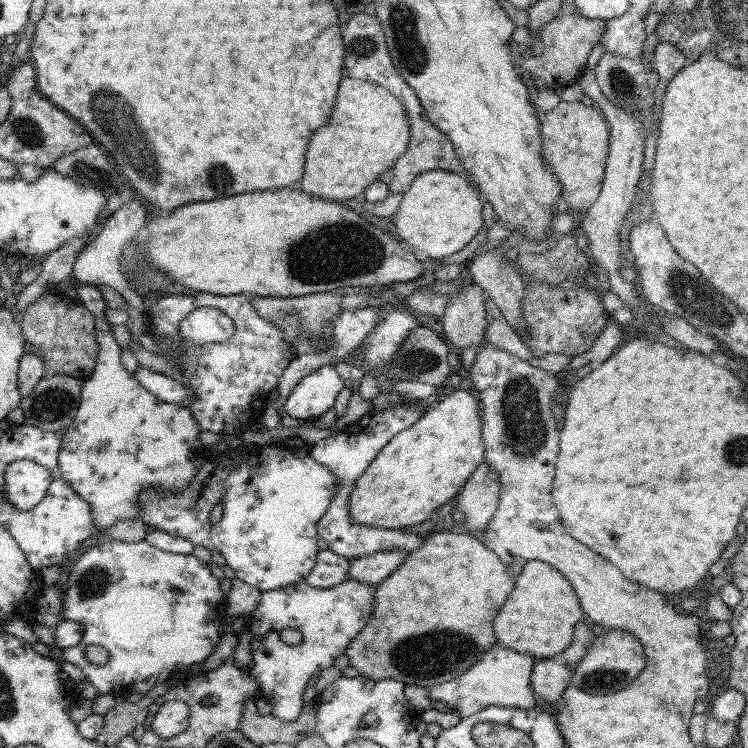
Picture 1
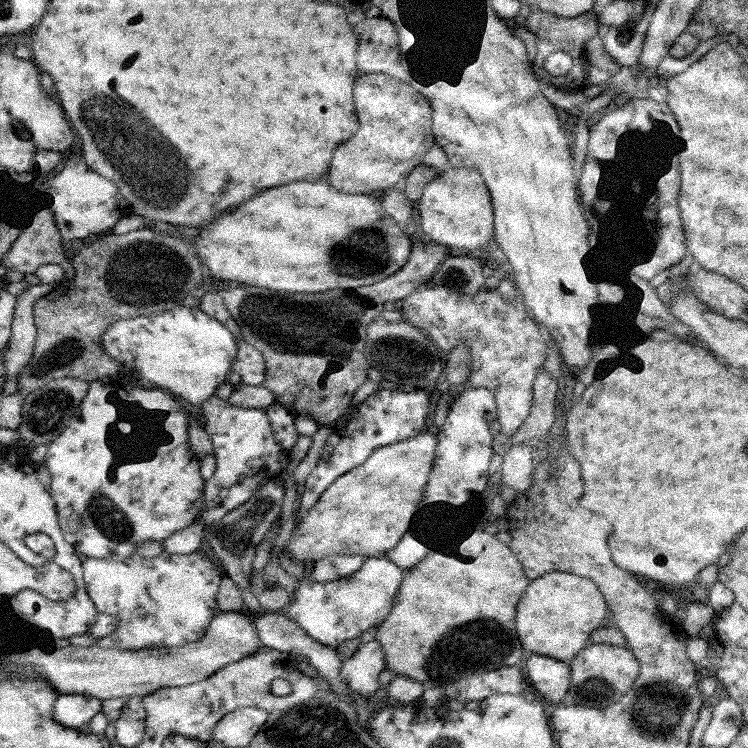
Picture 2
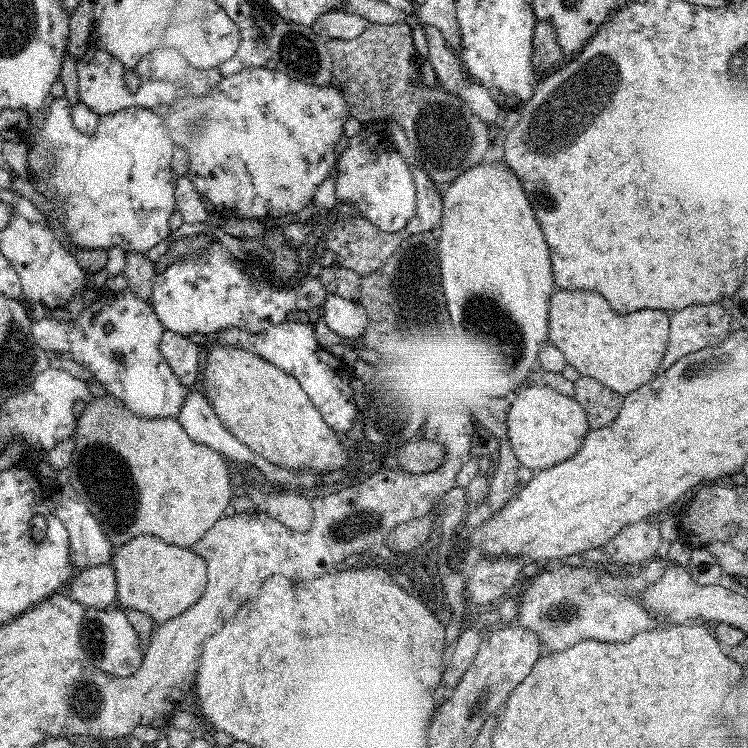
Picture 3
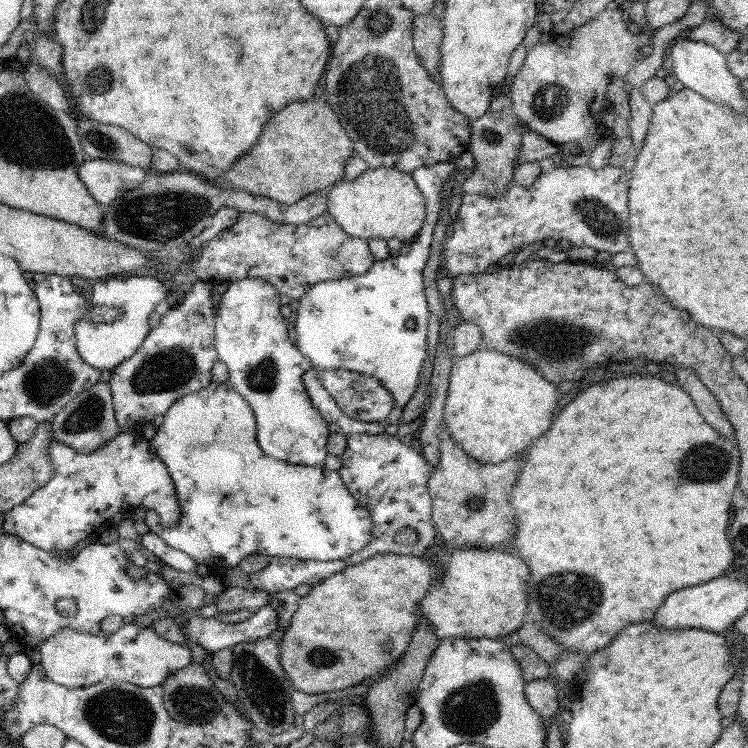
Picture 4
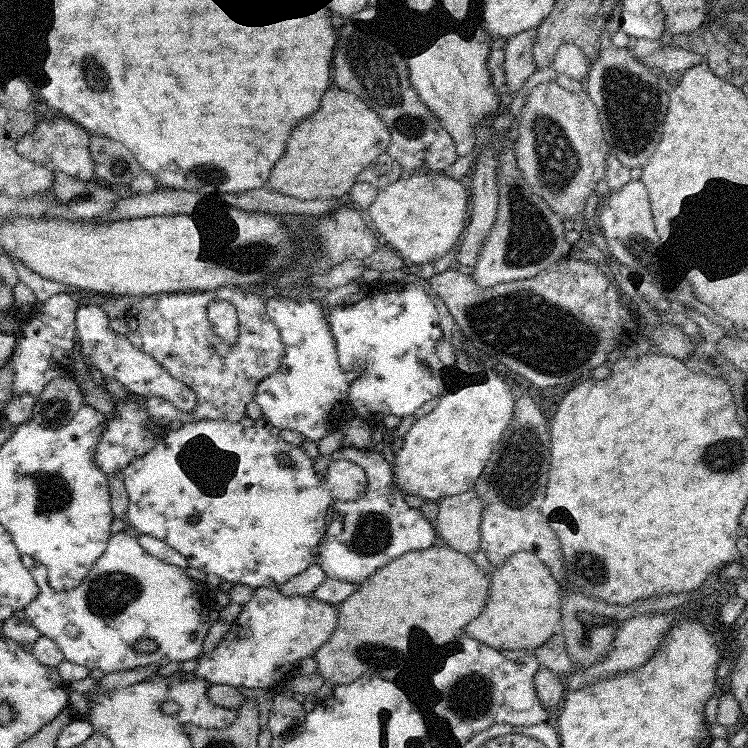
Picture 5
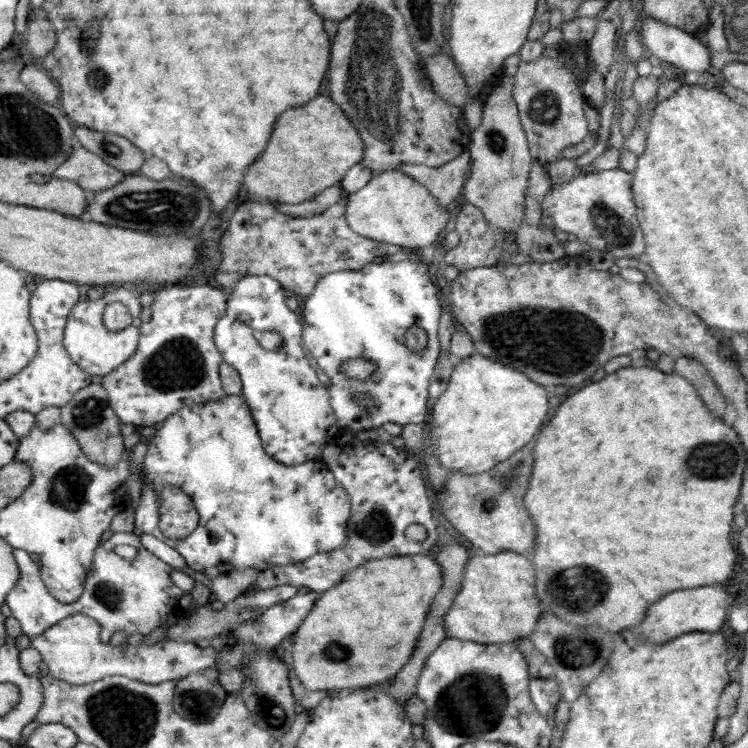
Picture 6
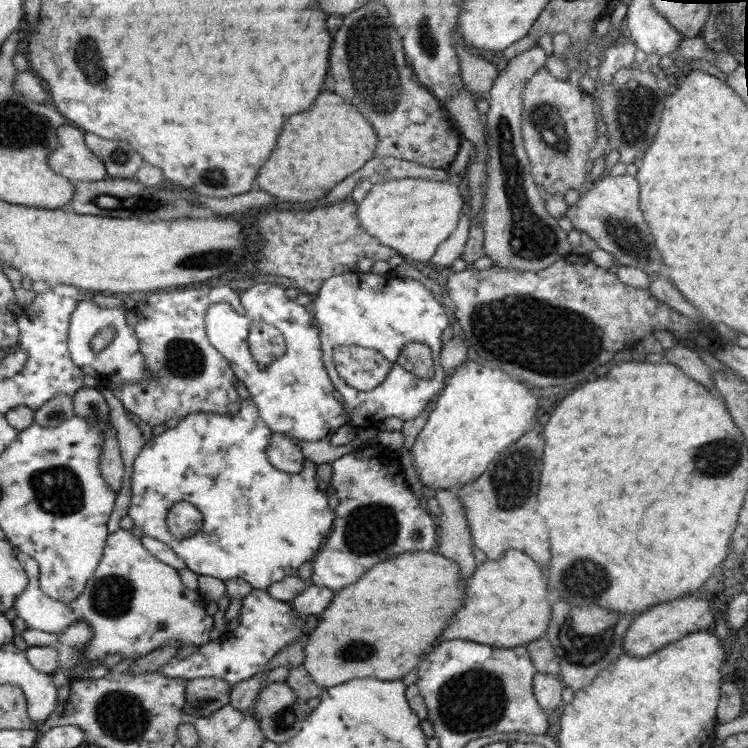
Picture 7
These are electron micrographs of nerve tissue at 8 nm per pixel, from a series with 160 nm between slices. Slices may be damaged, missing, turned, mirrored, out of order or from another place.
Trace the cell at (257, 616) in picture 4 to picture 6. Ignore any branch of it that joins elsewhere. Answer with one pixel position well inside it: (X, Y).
(268, 632)

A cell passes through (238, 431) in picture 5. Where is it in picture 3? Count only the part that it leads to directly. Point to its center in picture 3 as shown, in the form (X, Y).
(205, 294)

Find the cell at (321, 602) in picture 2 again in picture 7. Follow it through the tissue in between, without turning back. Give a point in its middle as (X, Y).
(267, 626)

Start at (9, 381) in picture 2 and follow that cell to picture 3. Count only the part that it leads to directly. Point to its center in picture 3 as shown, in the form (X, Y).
(338, 25)

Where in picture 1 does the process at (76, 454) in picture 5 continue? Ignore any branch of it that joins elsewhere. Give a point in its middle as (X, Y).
(63, 522)

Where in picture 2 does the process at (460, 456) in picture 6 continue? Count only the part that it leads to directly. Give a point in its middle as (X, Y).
(366, 513)

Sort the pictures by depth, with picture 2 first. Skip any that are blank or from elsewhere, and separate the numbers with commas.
2, 3, 1, 5, 7, 6, 4

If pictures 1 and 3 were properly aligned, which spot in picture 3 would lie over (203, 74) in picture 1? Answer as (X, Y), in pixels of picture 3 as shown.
(650, 166)

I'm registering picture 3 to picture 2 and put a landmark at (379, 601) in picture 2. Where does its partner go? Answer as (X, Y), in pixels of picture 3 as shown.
(149, 408)

